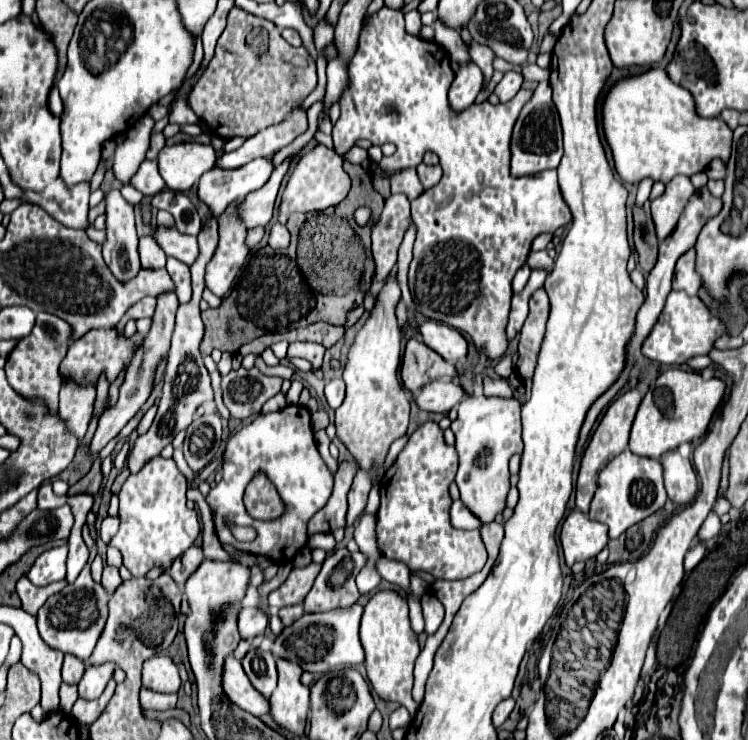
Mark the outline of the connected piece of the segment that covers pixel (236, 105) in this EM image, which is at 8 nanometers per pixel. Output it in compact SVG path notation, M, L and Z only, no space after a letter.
M234 6L228 14L228 26L216 44L216 54L208 64L206 72L202 74L202 78L198 80L198 84L194 86L194 92L190 96L190 106L198 118L208 122L212 134L216 134L222 140L228 140L234 136L254 136L258 130L280 122L314 88L316 88L316 62L308 54L306 46L300 48L290 46L280 36L276 24L246 14L244 10Z

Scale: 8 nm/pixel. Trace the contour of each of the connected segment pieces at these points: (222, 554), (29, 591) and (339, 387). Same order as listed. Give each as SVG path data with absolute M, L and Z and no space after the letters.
M188 483L186 497L188 500L194 500L199 508L202 524L202 550L205 558L216 561L230 560L230 554L222 549L215 533L210 507L206 502L205 496L197 488L192 488L191 484Z
M22 576L18 582L16 582L16 592L22 600L22 608L26 612L30 612L32 616L38 616L38 610L42 608L42 604L56 592L60 592L68 582L66 580L60 580L60 582L54 582L54 584L48 584L48 586L34 586L26 576Z
M336 378L326 384L326 400L330 408L338 408L344 400L344 380Z

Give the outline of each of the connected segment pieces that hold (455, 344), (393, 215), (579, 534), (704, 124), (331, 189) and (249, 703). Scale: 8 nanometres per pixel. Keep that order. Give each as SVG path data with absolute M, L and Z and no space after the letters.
M426 320L420 324L418 330L424 338L424 344L430 346L434 352L438 352L444 360L456 364L458 360L466 358L468 340L458 330L454 330L452 326L444 326L444 324Z
M392 194L386 200L386 206L372 228L372 250L374 250L374 260L376 260L374 282L376 284L382 282L394 268L398 248L408 228L410 228L410 202L404 194Z
M574 510L568 514L568 518L562 524L560 542L562 542L566 564L572 566L574 562L594 558L602 548L606 548L608 526L590 520L580 510Z
M652 68L640 76L624 78L616 86L612 86L604 100L602 114L604 134L614 154L616 172L624 182L638 184L644 178L652 178L654 182L668 184L678 174L692 176L704 172L714 158L720 158L724 164L728 164L728 156L732 152L732 130L728 128L728 124L722 118L696 116L692 94L686 88L680 88L680 84L672 82L672 78L662 68Z
M318 144L312 152L304 154L286 184L282 204L280 204L278 222L286 224L286 220L294 212L304 212L304 214L320 212L320 210L326 210L330 206L336 206L338 202L342 202L350 190L350 176L344 172L342 164L344 164L342 158L334 150L326 148L324 144Z
M228 656L224 662L222 686L224 686L224 692L230 698L230 702L240 706L242 710L246 710L254 716L270 714L270 700L264 700L264 696L260 696L260 692L256 692L256 688L252 688L248 676L242 670L240 660L236 660L234 656Z

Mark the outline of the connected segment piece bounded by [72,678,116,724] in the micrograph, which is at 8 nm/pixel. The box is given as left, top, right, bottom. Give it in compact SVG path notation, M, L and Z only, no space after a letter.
M112 678L112 680L108 682L108 686L106 686L106 692L104 692L100 698L96 698L96 700L78 698L76 704L74 704L74 708L72 708L72 716L74 716L80 724L92 724L92 722L100 716L100 712L104 712L108 700L112 698L114 688L116 688L116 682L114 682L114 678Z

